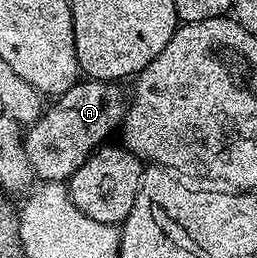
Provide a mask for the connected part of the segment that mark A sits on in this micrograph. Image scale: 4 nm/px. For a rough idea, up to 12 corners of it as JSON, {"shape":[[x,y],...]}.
{"shape":[[78,80],[24,131],[38,179],[64,183],[120,131],[127,94]]}

